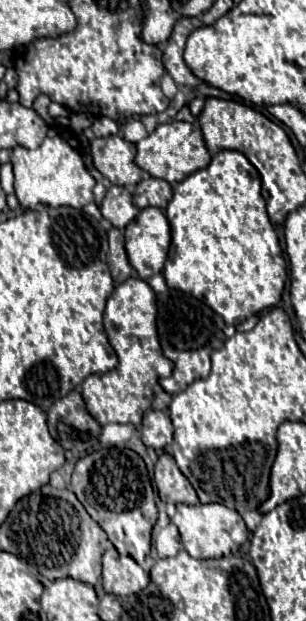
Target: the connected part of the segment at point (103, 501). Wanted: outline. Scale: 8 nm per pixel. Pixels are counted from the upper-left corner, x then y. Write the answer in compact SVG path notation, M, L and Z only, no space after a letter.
M126 447L94 451L74 465L70 485L90 517L106 531L118 553L130 555L142 565L150 553L150 533L158 519L154 489L142 457Z

